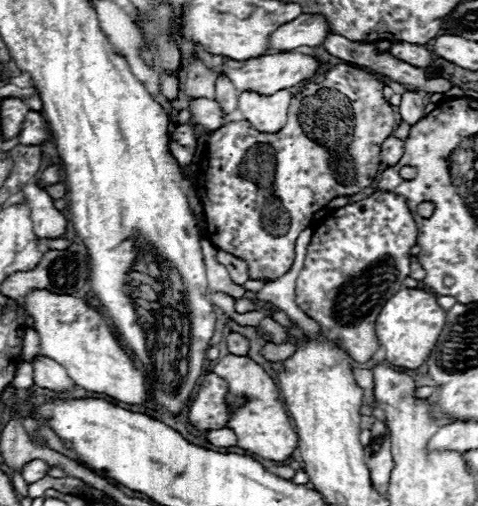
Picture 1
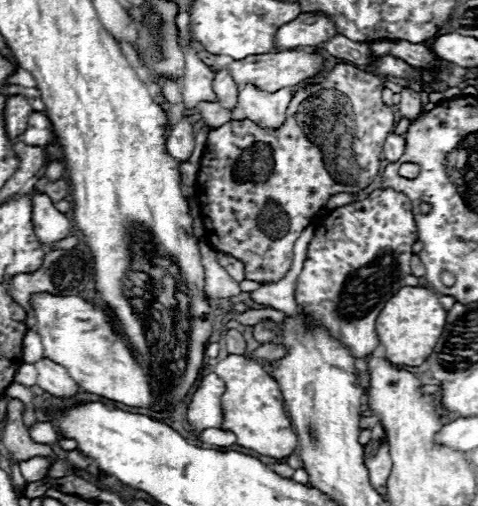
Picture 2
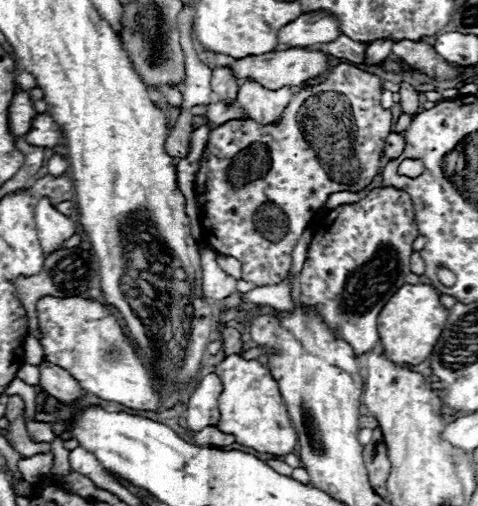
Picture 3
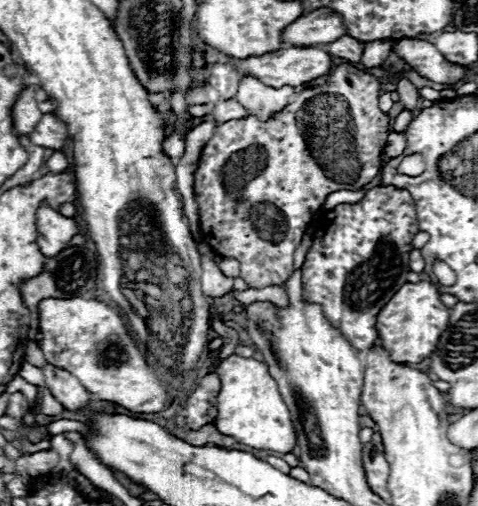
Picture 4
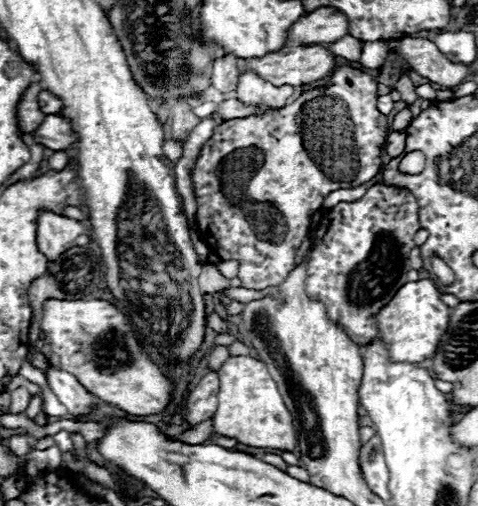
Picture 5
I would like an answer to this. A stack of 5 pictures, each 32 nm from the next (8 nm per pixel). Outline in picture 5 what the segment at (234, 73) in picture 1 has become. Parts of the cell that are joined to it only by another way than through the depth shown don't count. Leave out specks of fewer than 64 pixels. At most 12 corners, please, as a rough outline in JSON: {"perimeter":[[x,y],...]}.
{"perimeter":[[318,44],[284,46],[248,70],[274,86],[330,76],[336,56]]}

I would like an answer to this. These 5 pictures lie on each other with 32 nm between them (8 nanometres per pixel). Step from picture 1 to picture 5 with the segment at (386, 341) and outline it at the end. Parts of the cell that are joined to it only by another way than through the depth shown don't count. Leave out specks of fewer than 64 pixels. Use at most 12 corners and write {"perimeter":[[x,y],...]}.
{"perimeter":[[428,278],[378,312],[394,362],[432,358],[450,308]]}

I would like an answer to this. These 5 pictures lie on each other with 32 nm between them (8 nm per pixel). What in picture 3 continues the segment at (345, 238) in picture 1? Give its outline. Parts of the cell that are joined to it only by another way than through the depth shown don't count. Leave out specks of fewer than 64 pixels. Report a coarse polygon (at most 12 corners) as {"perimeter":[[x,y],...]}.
{"perimeter":[[392,186],[328,210],[300,302],[356,354],[404,286],[418,224]]}

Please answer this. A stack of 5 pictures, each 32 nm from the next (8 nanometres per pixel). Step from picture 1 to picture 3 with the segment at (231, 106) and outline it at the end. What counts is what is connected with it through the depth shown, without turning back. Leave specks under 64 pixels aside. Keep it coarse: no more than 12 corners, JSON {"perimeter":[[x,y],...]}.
{"perimeter":[[228,66],[212,68],[212,90],[234,102],[238,80]]}

